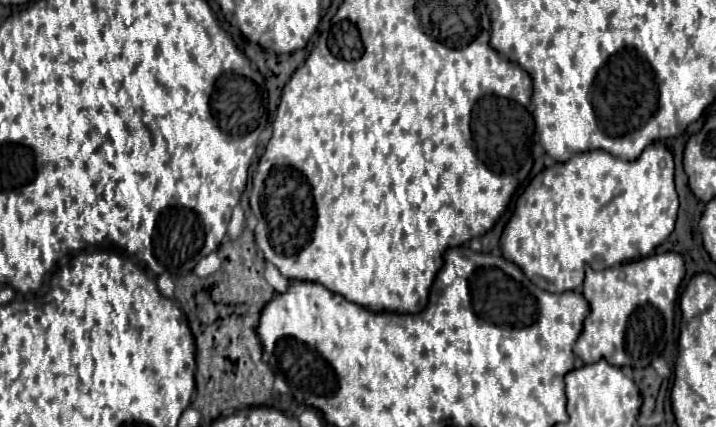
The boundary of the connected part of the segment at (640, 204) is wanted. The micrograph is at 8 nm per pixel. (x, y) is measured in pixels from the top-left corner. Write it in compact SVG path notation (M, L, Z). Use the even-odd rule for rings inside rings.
M664 143L648 145L638 159L622 161L608 151L594 149L574 155L564 163L554 163L540 171L516 199L514 213L502 231L502 255L514 261L524 275L540 289L562 293L582 285L584 265L600 271L616 263L650 255L674 229L678 193L674 189L674 161Z

